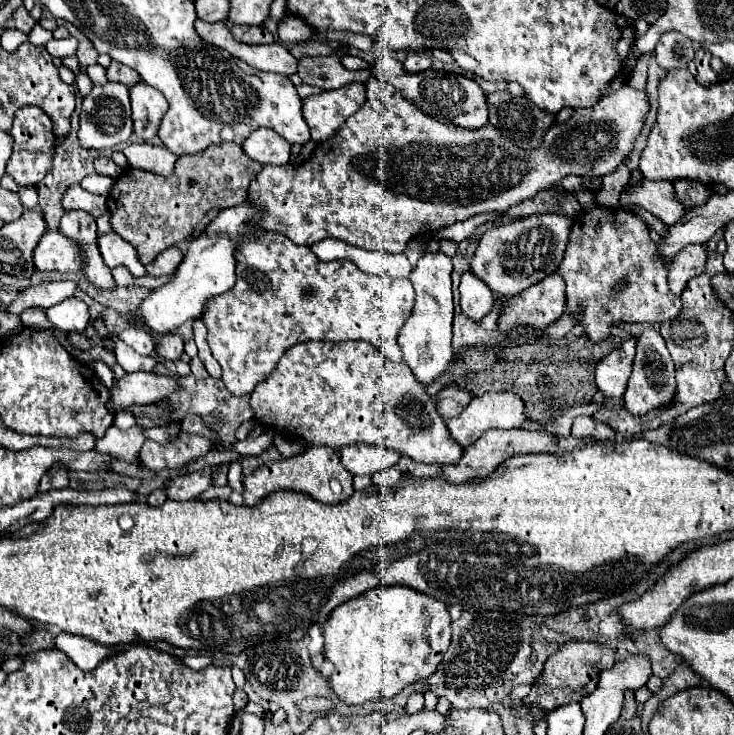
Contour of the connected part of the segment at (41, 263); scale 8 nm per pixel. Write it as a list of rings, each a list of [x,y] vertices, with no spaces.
[[[46,229],[34,249],[34,267],[38,271],[74,273],[80,269],[80,257],[76,257],[76,245],[62,233]]]

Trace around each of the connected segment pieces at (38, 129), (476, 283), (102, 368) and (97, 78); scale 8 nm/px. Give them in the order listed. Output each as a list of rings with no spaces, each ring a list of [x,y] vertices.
[[[22,107],[16,113],[14,125],[10,129],[10,135],[14,137],[14,153],[8,159],[6,173],[20,185],[20,187],[34,187],[38,185],[48,169],[52,167],[52,157],[54,157],[54,135],[52,135],[52,125],[50,117],[38,107]]]
[[[470,271],[462,275],[460,297],[462,303],[468,303],[468,319],[472,321],[480,321],[482,317],[486,317],[494,305],[492,291]]]
[[[92,361],[90,365],[96,371],[96,375],[100,377],[100,381],[110,389],[114,385],[114,373],[112,373],[112,369],[104,361]]]
[[[98,63],[90,65],[90,67],[86,69],[86,75],[92,79],[94,85],[102,85],[102,83],[106,81],[106,69],[104,69],[102,65],[98,65]]]

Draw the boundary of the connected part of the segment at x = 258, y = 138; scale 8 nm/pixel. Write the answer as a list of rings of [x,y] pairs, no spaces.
[[[256,129],[256,133],[250,133],[248,141],[242,143],[242,149],[262,165],[286,165],[290,161],[290,143],[278,133],[272,133],[272,129]]]

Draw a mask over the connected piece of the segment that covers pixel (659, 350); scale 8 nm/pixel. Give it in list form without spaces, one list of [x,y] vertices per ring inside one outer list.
[[[644,329],[644,333],[638,337],[638,351],[636,351],[636,361],[634,369],[628,381],[628,389],[624,393],[626,409],[632,415],[646,415],[652,409],[658,407],[668,407],[674,401],[674,361],[666,349],[666,343],[662,335],[656,329]]]

